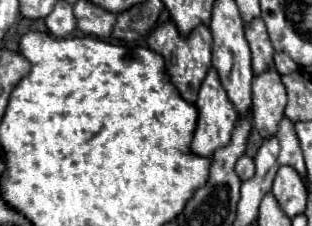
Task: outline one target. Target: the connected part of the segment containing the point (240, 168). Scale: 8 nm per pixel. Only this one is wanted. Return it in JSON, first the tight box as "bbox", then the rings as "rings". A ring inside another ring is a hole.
{"bbox":[236,156,254,180],"rings":[[[242,156],[238,162],[236,162],[236,174],[240,176],[240,180],[250,180],[254,176],[254,160],[248,158],[248,156]]]}

